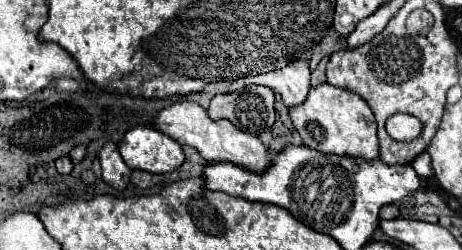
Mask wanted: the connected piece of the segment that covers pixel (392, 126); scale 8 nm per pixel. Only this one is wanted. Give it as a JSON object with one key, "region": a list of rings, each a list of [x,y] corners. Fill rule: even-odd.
{"region":[[[397,113],[386,121],[386,131],[396,141],[408,142],[422,131],[423,124],[412,115]]]}

